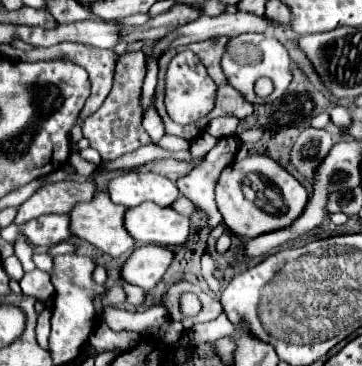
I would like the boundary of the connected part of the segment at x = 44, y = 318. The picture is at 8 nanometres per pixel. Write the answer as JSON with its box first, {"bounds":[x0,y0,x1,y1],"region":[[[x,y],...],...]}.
{"bounds":[36,306,50,350],"region":[[[48,306],[38,316],[36,334],[38,334],[38,344],[48,350],[48,334],[50,334],[50,310],[48,310]]]}

